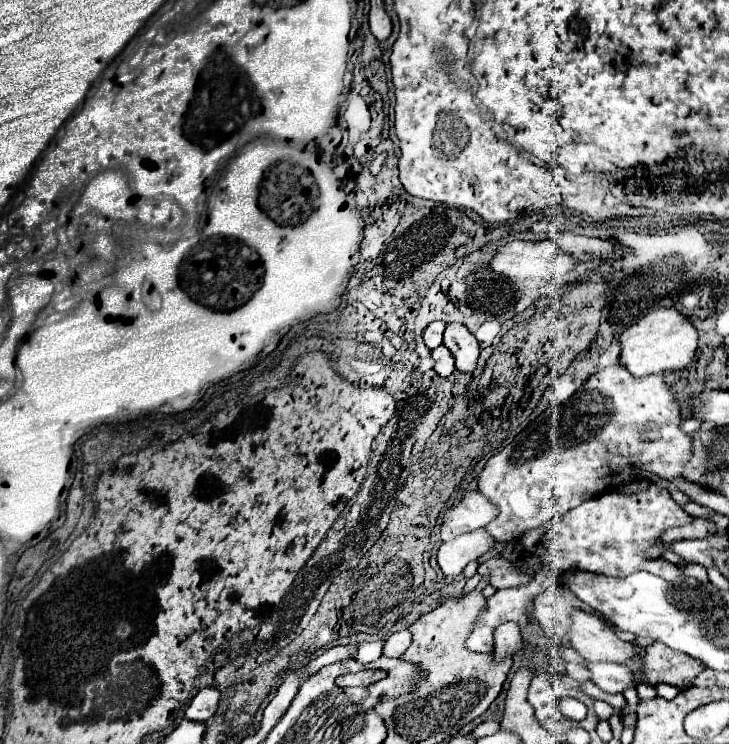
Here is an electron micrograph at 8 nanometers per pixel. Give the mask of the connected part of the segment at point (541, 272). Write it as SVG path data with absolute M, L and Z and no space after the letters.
M545 240L545 242L509 242L505 248L501 248L493 260L491 270L511 276L511 278L545 278L551 280L555 276L563 276L577 260L563 252L557 242Z

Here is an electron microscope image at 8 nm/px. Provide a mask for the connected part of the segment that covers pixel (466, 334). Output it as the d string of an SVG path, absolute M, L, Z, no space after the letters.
M463 324L447 326L445 346L455 356L455 360L457 360L455 366L459 372L473 372L477 368L481 346L479 346L479 340Z

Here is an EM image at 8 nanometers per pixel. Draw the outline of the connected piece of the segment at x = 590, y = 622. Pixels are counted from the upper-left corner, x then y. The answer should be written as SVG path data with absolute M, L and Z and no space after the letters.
M575 612L571 642L573 648L590 662L627 664L639 654L639 648L633 642L623 642L599 616L587 612Z

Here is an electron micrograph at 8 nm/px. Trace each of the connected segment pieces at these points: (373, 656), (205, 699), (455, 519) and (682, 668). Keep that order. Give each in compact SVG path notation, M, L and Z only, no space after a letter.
M384 640L365 642L359 646L354 658L361 660L362 664L373 662L381 657L384 643Z
M201 688L197 692L197 696L191 700L191 704L187 706L185 716L189 720L205 722L215 716L215 712L219 708L219 700L221 700L221 692L217 688Z
M473 490L445 512L443 528L453 536L467 534L487 526L491 520L497 518L497 514L499 508L495 504L489 504L489 500L479 490Z
M653 642L645 652L645 682L649 684L667 682L683 690L704 668L703 664L697 664L697 660L673 652L663 642Z

